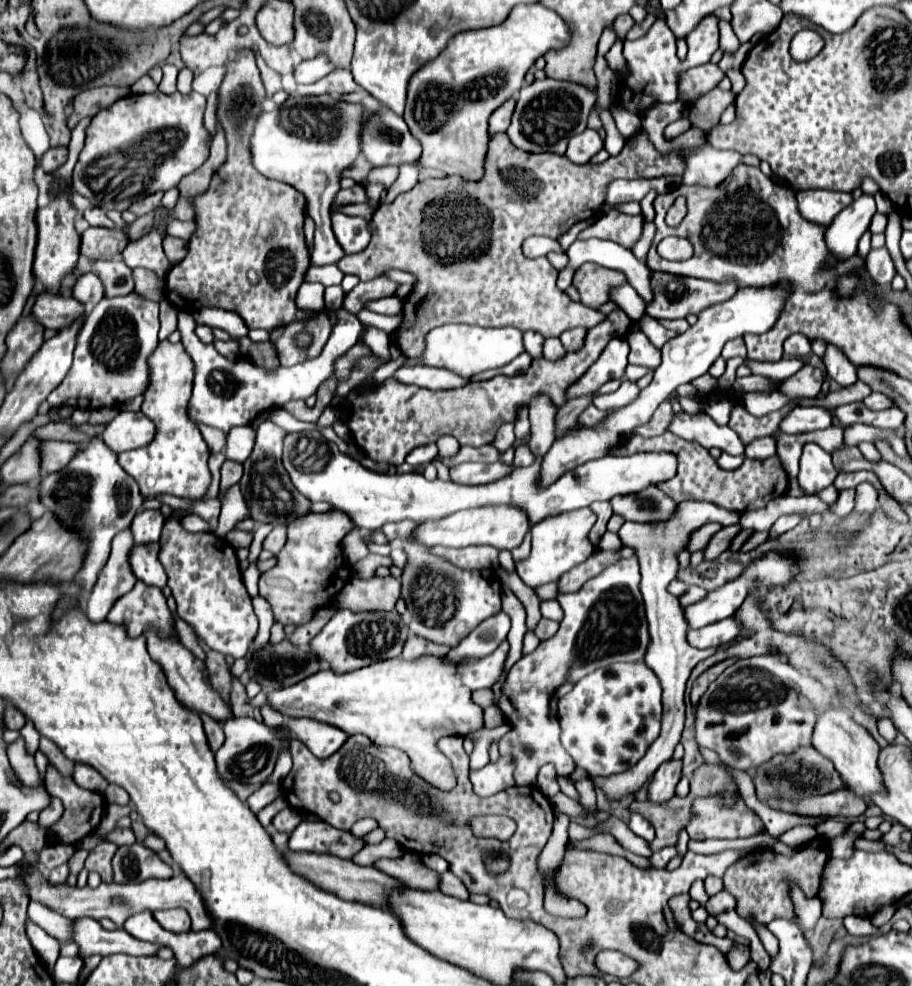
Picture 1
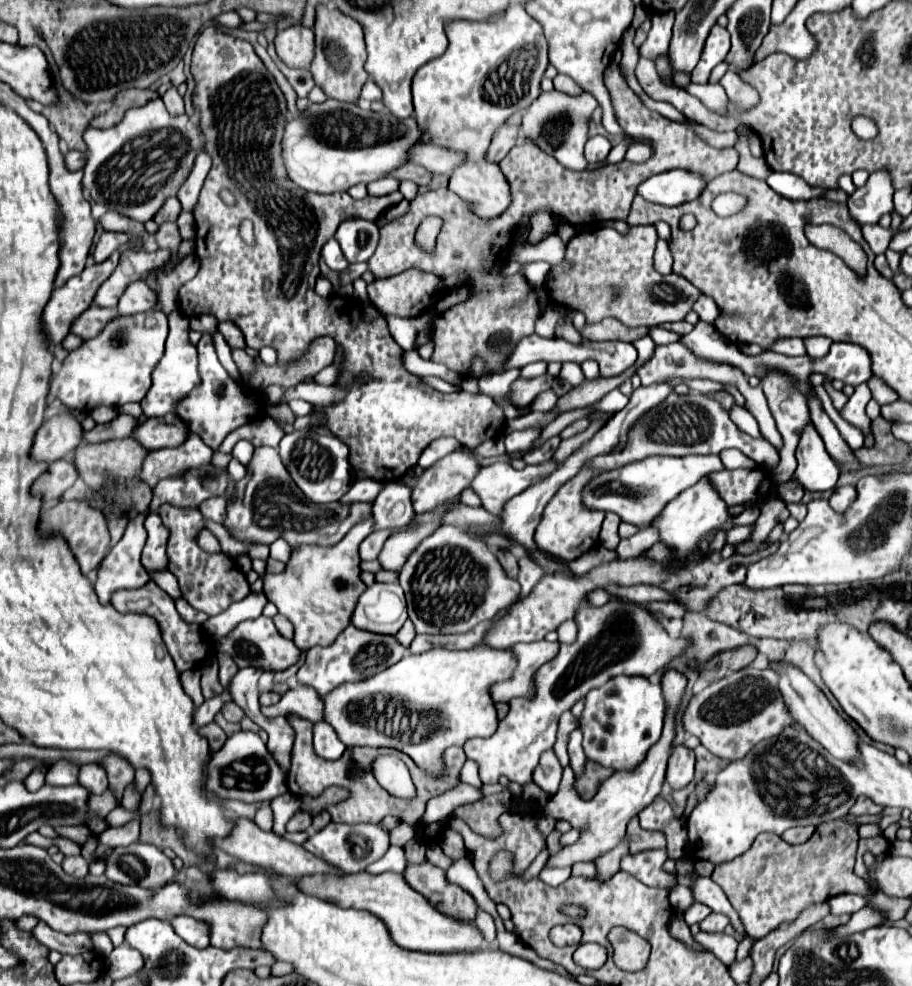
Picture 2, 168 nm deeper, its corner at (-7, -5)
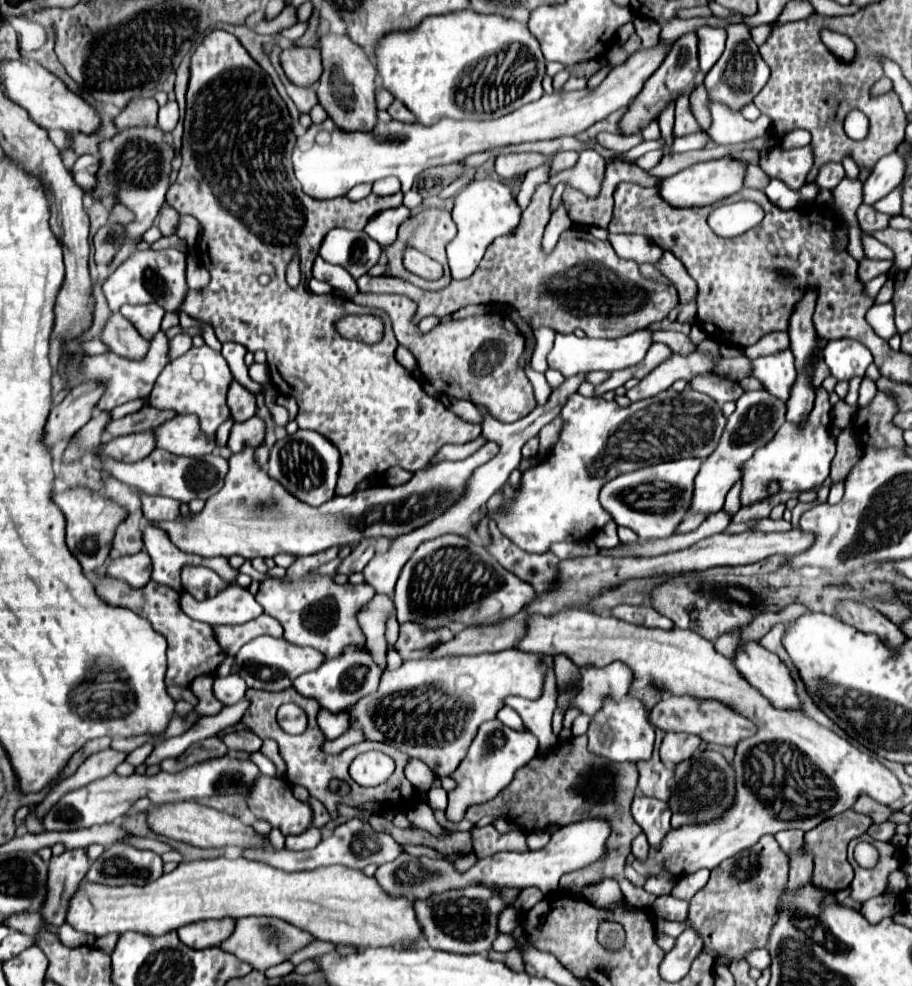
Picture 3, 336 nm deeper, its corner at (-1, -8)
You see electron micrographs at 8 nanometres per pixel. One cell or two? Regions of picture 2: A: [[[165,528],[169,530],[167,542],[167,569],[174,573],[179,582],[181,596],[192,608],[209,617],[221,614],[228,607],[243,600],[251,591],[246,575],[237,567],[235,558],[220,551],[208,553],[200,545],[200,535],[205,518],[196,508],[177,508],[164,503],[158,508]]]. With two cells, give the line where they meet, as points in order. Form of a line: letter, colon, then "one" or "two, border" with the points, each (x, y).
A: one

